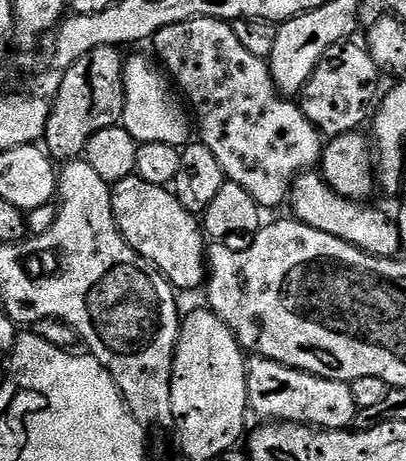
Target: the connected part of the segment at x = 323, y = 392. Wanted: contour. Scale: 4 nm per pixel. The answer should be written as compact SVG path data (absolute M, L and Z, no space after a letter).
M257 355L247 360L246 386L249 408L270 421L294 421L321 429L346 429L353 424L359 411L349 382L324 379Z

